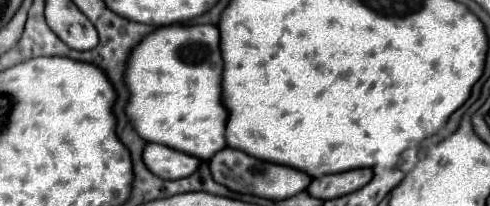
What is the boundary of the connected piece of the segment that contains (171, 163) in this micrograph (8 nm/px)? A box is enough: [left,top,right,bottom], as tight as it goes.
[144,143,200,179]

